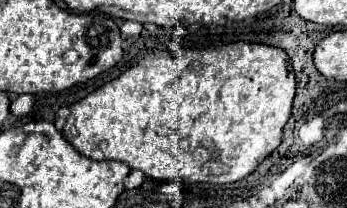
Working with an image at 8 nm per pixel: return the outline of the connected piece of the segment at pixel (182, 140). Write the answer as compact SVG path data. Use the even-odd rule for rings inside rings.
M231 42L215 48L207 48L205 51L189 50L189 53L172 54L170 52L157 52L143 58L139 64L125 70L119 78L107 82L99 90L91 92L83 100L71 104L71 114L63 126L63 136L87 158L92 160L121 160L129 164L129 168L141 170L145 176L149 176L159 182L213 182L213 184L229 184L237 182L245 176L249 176L279 144L281 144L281 132L291 116L291 106L295 98L295 76L291 68L289 56L275 46L257 44L257 42Z

